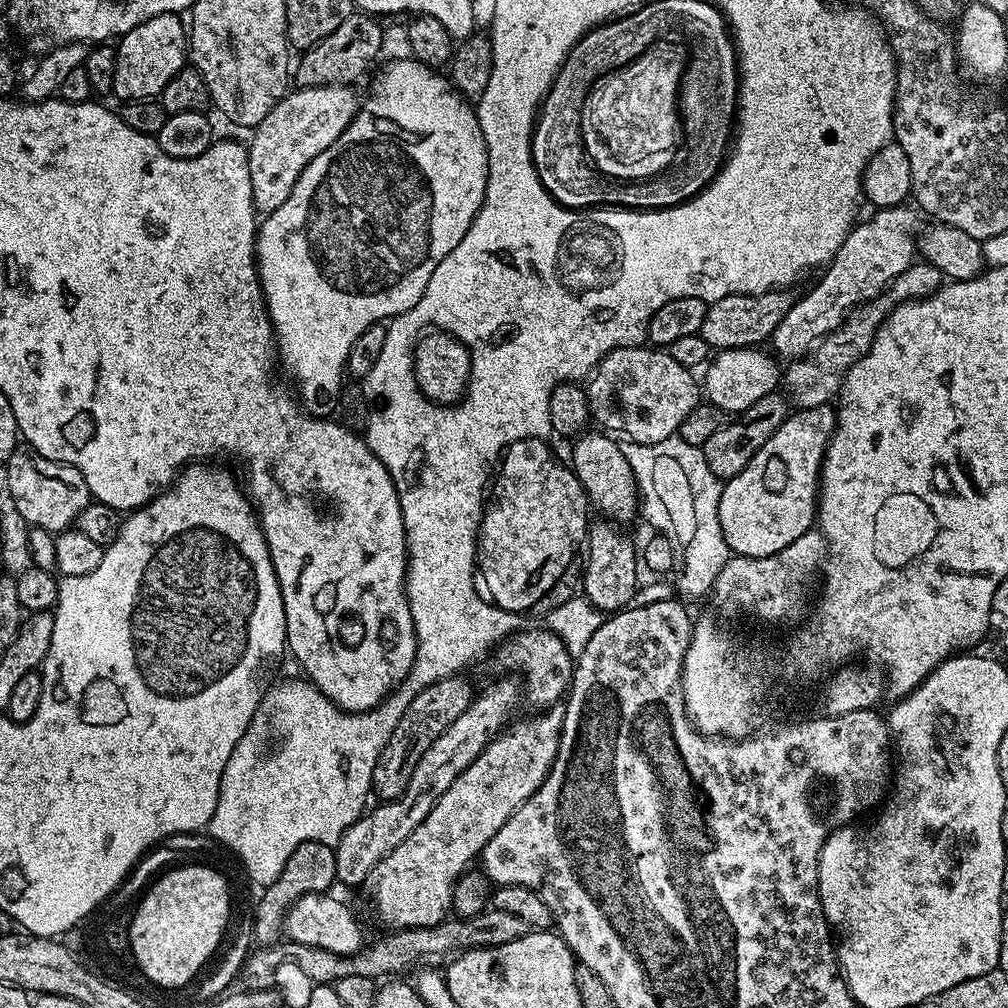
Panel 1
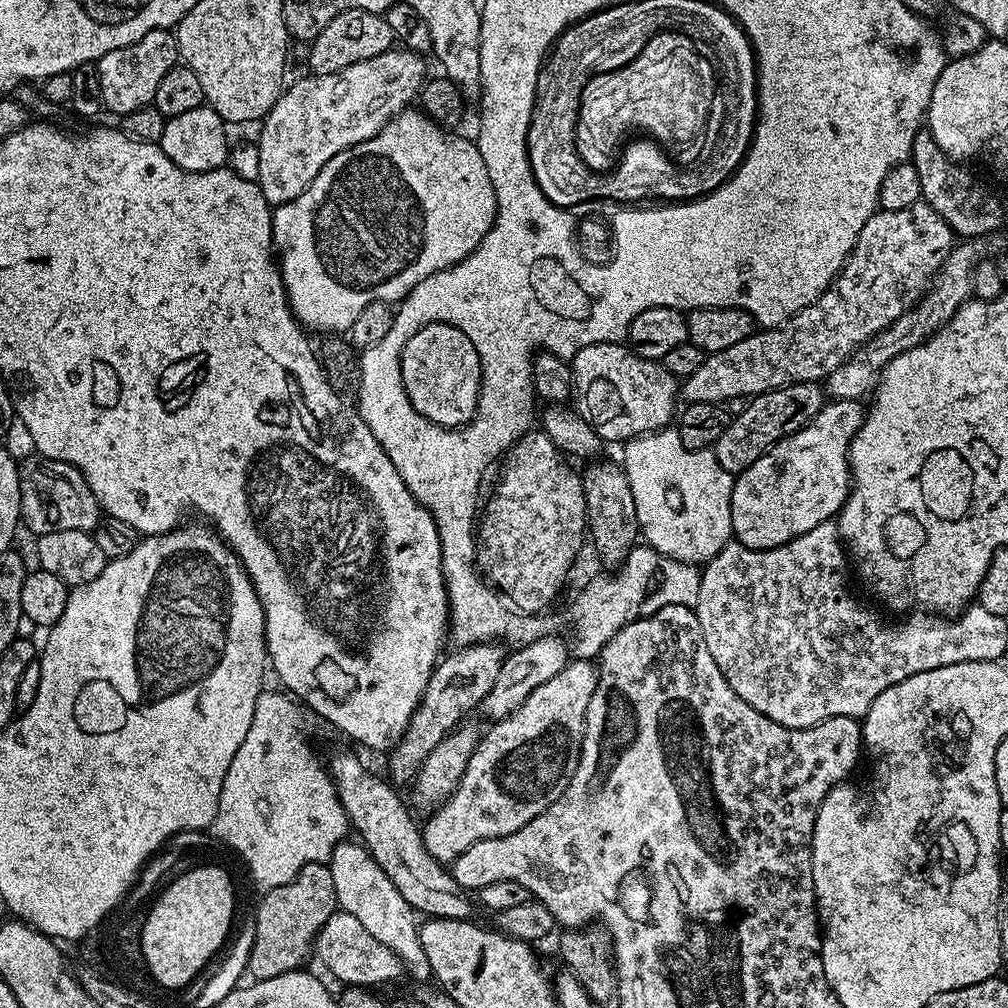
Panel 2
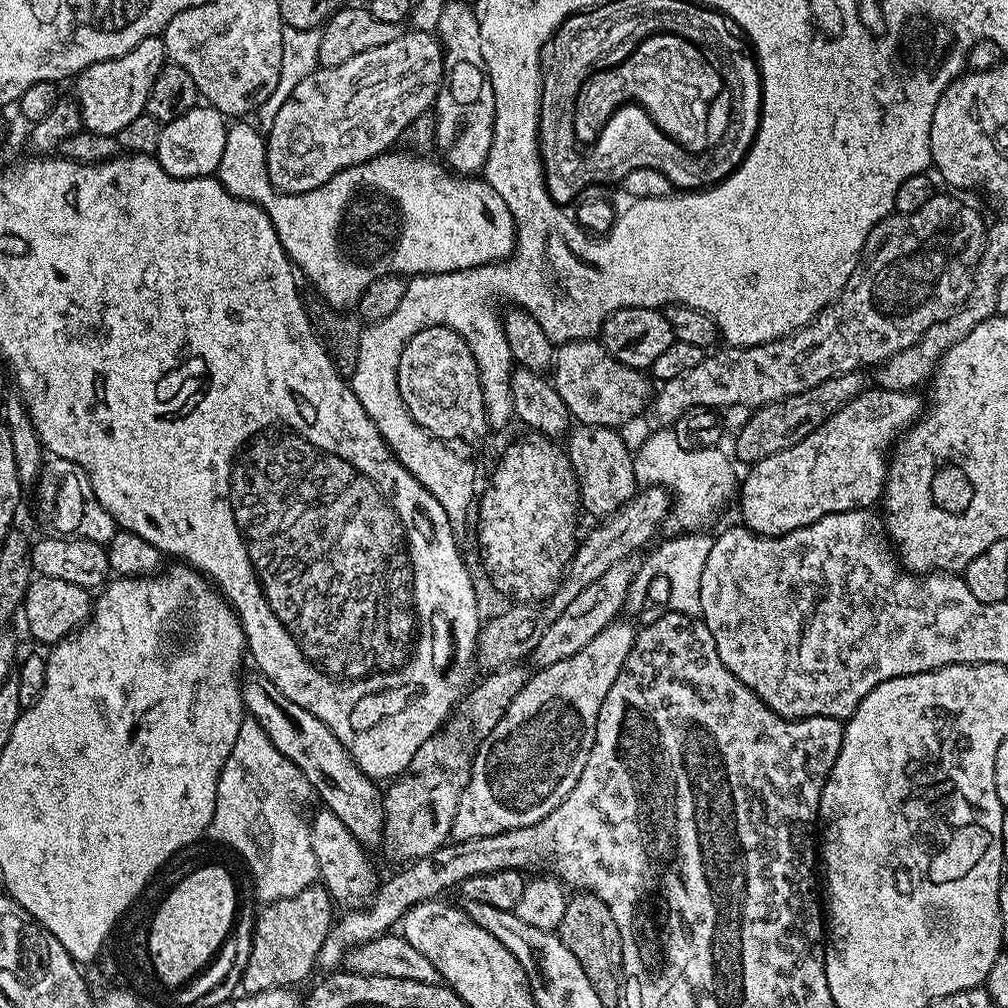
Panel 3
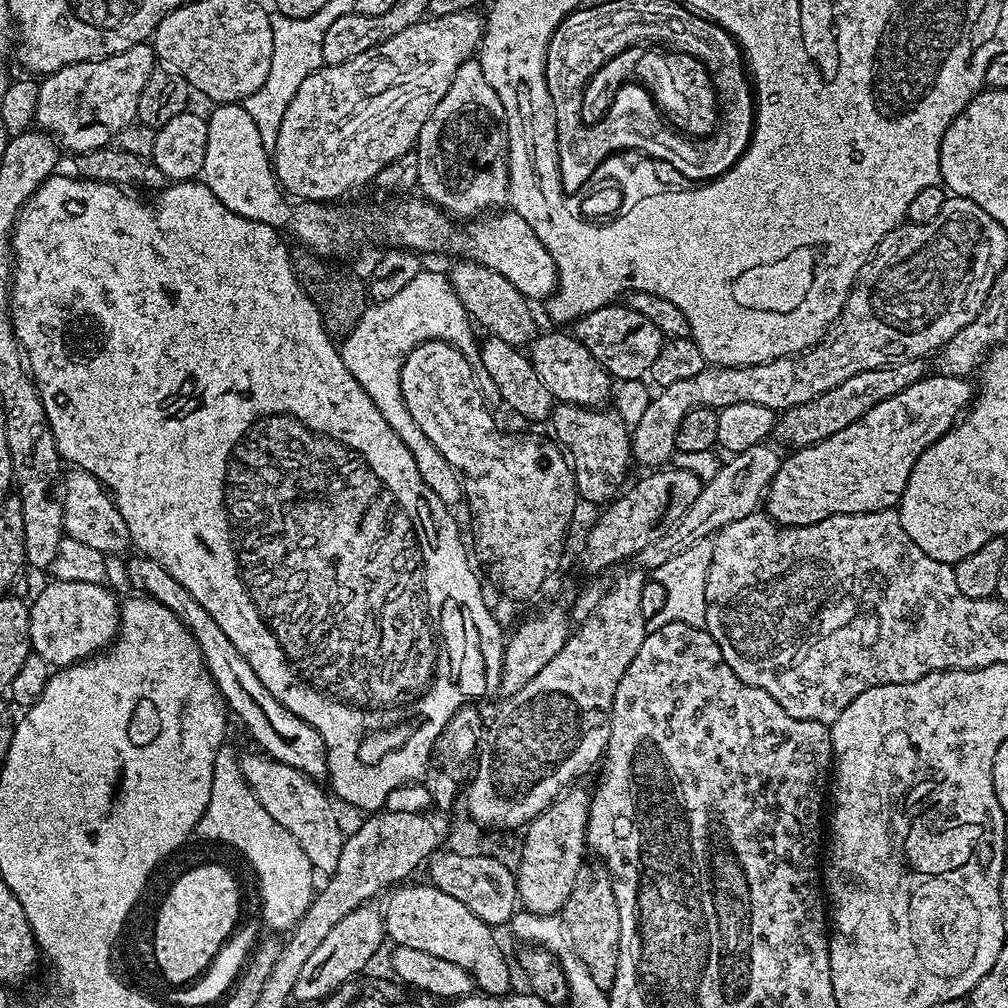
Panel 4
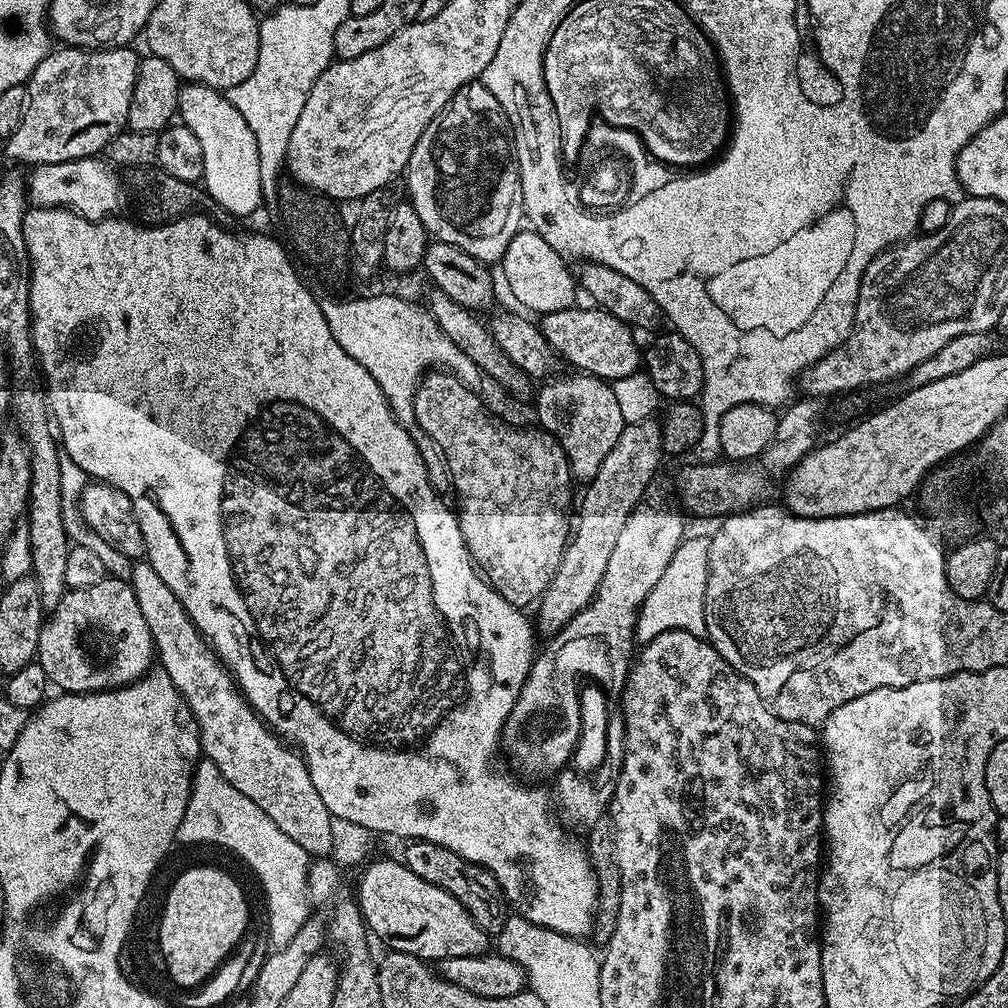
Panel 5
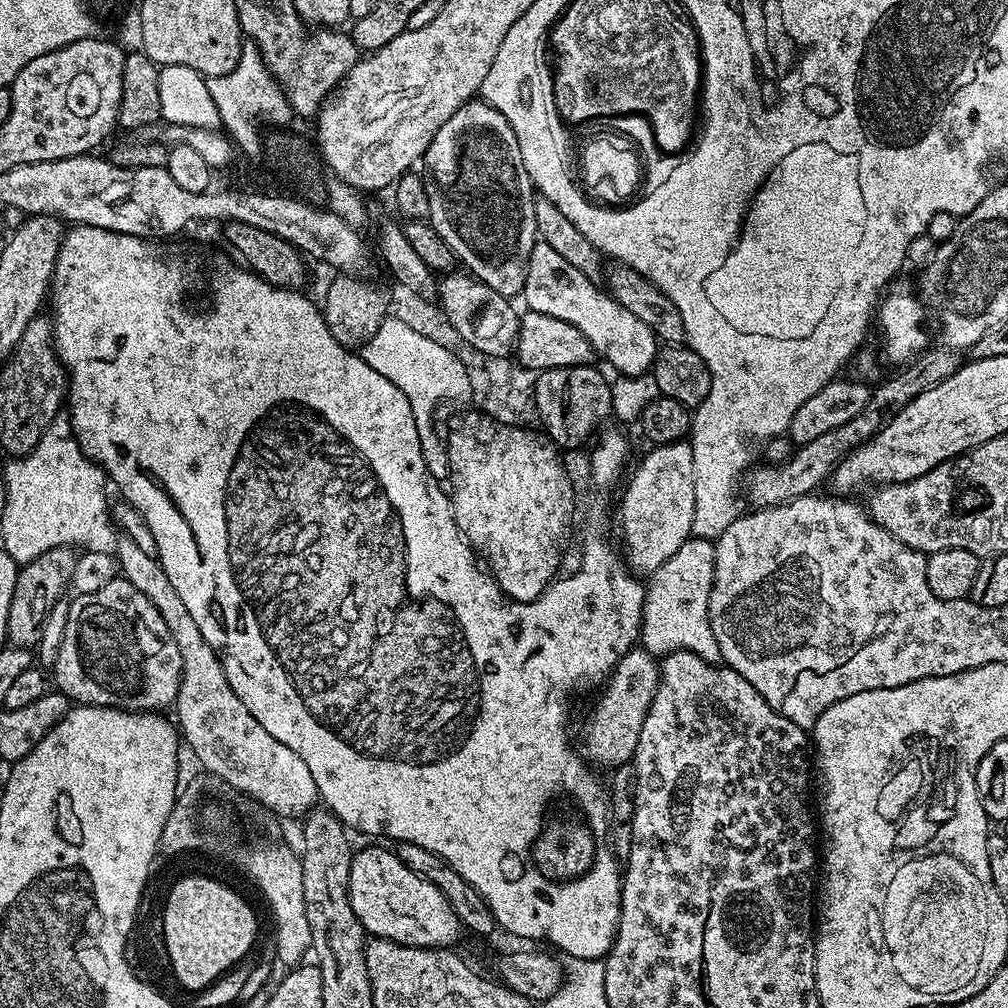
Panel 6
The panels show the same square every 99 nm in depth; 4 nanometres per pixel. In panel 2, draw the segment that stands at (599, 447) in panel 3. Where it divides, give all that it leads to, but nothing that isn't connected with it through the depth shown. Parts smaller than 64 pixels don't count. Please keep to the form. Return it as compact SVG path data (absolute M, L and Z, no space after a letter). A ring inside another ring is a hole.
M597 459L588 469L583 469L584 497L586 498L586 532L590 544L596 547L604 566L619 566L627 554L638 544L640 523L634 510L634 494L630 494L630 482L619 463Z

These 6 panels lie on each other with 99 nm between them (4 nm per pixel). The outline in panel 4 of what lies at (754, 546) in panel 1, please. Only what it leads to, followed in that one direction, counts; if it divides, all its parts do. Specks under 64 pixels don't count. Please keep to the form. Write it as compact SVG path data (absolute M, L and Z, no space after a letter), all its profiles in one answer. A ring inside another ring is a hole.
M929 374L914 382L914 386L906 386L902 394L894 394L894 398L878 402L874 410L866 410L866 414L862 414L858 422L850 422L846 430L838 430L838 434L830 434L830 438L817 444L797 448L788 454L792 456L785 455L781 459L778 474L774 474L768 487L767 515L778 524L797 528L817 524L831 516L849 516L877 512L883 508L896 508L908 485L910 470L914 470L914 462L918 462L921 451L932 441L942 438L942 434L949 432L973 399L973 381L963 376Z

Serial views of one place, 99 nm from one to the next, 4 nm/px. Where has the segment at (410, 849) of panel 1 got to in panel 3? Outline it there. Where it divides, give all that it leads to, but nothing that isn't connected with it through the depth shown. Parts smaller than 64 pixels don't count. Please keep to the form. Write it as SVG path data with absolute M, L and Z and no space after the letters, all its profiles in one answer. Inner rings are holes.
M613 622L607 628L603 628L590 642L586 642L586 646L582 646L582 650L578 650L578 654L570 654L570 658L562 658L562 662L554 662L554 666L546 666L529 675L528 681L524 683L524 688L514 698L514 702L510 702L506 714L502 714L498 726L494 726L494 730L490 730L490 734L476 749L476 757L470 763L471 774L468 785L458 802L458 814L454 814L451 835L453 841L469 840L475 836L493 836L542 822L542 818L546 818L546 814L555 810L566 798L566 794L570 794L570 790L574 790L574 782L578 782L578 778L582 774L582 766L586 766L586 758L590 758L590 750L594 746L594 734L598 726L598 710L602 710L602 702L606 698L607 692L610 691L610 686L614 686L614 678L618 678L618 674L630 654L632 644L636 640L634 628L628 624L620 623Z

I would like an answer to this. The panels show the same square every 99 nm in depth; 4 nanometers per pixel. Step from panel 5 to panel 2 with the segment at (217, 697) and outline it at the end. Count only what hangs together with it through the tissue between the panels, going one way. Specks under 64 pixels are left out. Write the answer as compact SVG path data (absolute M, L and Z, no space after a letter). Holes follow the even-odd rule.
M343 840L336 844L328 859L336 887L337 907L357 918L378 942L398 954L409 977L412 976L420 984L429 981L432 967L422 949L417 912L404 900L368 849L357 841L350 841Z

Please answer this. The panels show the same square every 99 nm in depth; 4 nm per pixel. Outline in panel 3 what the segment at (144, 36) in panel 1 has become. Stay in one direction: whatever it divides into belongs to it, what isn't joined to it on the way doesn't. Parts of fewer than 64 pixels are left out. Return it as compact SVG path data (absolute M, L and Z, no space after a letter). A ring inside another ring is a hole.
M147 36L126 54L98 62L75 77L74 99L80 105L83 127L94 134L116 136L122 126L134 122L134 118L145 115L150 86L166 63L164 42L160 36Z

